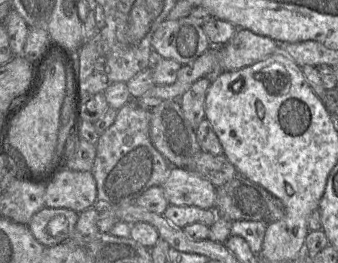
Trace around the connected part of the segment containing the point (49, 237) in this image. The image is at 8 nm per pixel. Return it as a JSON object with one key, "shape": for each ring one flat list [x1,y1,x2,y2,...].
{"shape":[[44,206,28,224,35,239,44,247,51,247,70,240,78,222,79,213,65,208]]}

